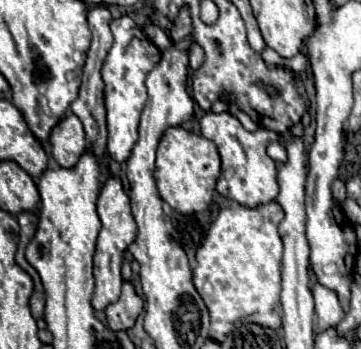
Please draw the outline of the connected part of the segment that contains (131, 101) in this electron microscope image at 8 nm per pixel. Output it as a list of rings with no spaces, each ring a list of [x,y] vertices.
[[[119,17],[111,21],[111,31],[113,31],[113,47],[105,59],[103,65],[103,81],[105,81],[105,109],[107,109],[107,151],[109,155],[123,163],[131,155],[133,145],[137,143],[137,127],[139,127],[139,117],[147,101],[147,89],[145,89],[145,77],[147,73],[159,63],[161,51],[151,43],[151,39],[127,17]]]

